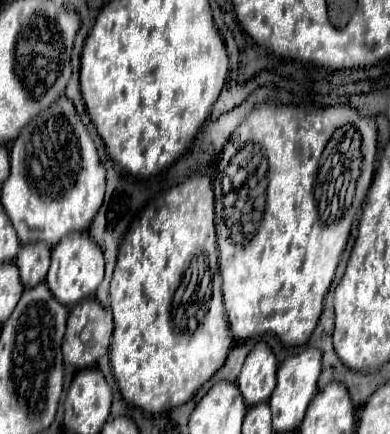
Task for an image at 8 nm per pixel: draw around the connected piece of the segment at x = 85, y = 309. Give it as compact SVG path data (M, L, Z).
M94 297L84 299L82 303L76 303L70 309L68 323L66 323L66 335L64 335L64 343L62 343L64 361L78 367L78 369L96 365L96 361L108 351L108 345L112 339L112 329L114 329L114 323L112 323L110 309L106 309Z

